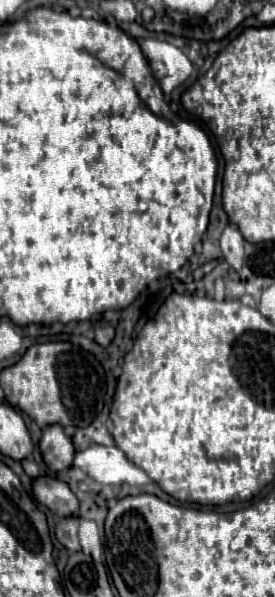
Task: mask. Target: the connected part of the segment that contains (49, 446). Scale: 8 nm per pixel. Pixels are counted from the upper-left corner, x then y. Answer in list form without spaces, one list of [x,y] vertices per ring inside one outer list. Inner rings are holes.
[[[50,425],[42,431],[40,453],[48,469],[62,471],[72,467],[76,447],[74,447],[74,441],[64,433],[60,425]]]

